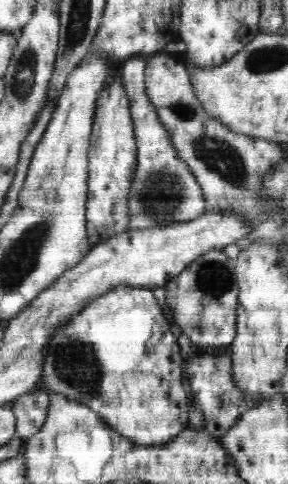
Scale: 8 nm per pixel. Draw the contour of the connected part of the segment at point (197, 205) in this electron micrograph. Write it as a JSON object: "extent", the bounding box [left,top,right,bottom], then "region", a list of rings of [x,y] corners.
{"extent":[121,56,208,231],"region":[[[135,56],[125,61],[121,79],[130,102],[129,110],[137,145],[137,166],[127,194],[127,231],[190,221],[208,210],[196,176],[188,169],[187,163],[179,158],[170,134],[159,120],[155,107],[150,103],[146,93],[145,74],[145,57]]]}

